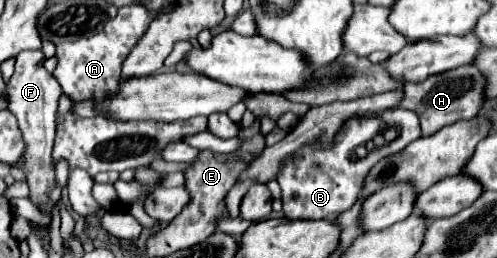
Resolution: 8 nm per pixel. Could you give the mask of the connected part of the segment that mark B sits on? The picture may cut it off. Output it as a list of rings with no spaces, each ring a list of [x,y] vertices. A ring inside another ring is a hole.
[[[393,109],[383,111],[381,117],[373,119],[349,119],[337,133],[333,149],[315,149],[305,145],[297,155],[289,157],[283,163],[283,169],[277,177],[281,185],[283,213],[289,219],[331,219],[341,211],[347,211],[361,195],[361,183],[365,181],[365,171],[379,163],[381,159],[403,151],[413,139],[421,137],[419,119],[413,111]],[[375,137],[391,137],[385,145],[377,147]]]

